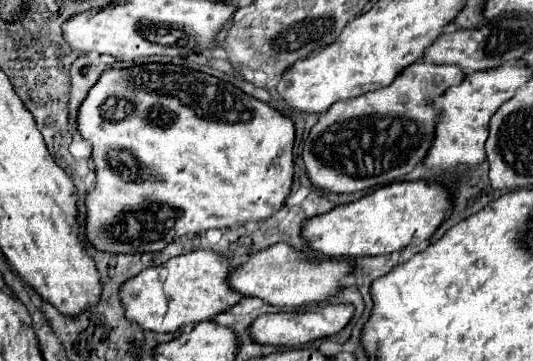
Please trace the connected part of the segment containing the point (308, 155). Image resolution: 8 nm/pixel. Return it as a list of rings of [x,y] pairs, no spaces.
[[[417,62],[401,72],[387,88],[335,102],[319,116],[303,148],[303,162],[311,182],[325,192],[361,192],[401,180],[421,164],[433,146],[439,112],[431,106],[451,86],[457,86],[465,72],[457,66]]]

